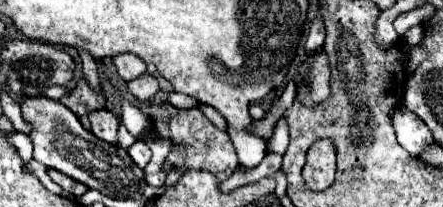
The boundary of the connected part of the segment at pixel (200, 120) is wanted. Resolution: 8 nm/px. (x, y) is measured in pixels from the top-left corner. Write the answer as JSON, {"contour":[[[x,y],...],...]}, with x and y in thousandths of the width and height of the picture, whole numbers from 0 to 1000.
{"contour":[[[418,527],[418,536],[404,536],[386,594],[381,594],[381,623],[386,623],[386,671],[391,691],[418,691],[427,700],[427,739],[422,749],[409,749],[404,720],[391,720],[377,768],[372,768],[372,797],[368,816],[372,826],[386,826],[386,816],[404,816],[404,807],[422,807],[422,816],[467,816],[476,836],[485,836],[499,874],[512,865],[540,797],[535,778],[535,739],[530,739],[530,710],[517,671],[517,652],[508,633],[494,633],[458,546],[454,527]]]}

